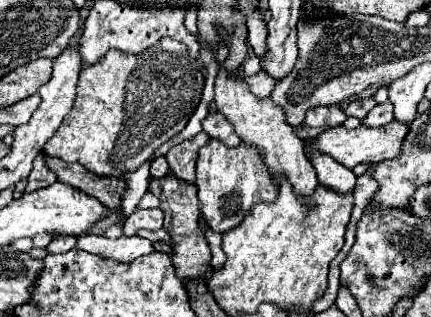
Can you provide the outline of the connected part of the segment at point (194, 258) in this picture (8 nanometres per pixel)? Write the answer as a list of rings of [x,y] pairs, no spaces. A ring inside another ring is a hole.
[[[169,171],[169,175],[161,177],[161,179],[151,179],[149,183],[149,191],[153,195],[157,195],[161,199],[161,209],[165,213],[165,225],[163,229],[171,233],[171,247],[173,247],[173,265],[175,265],[175,273],[181,281],[185,279],[205,279],[205,273],[211,271],[209,267],[209,247],[207,247],[207,239],[203,235],[203,229],[199,227],[199,199],[197,199],[197,191],[193,183],[181,183],[181,179],[177,179],[173,175],[173,171]]]

